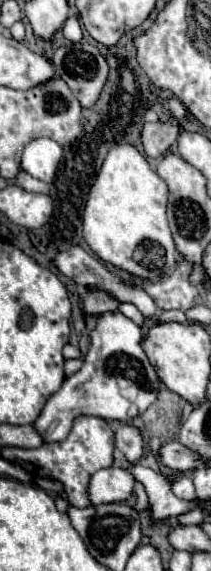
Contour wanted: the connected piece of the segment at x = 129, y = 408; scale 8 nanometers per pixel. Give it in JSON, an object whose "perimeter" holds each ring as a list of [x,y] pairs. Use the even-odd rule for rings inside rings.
{"perimeter":[[[105,313],[101,317],[95,317],[91,347],[85,355],[83,367],[79,369],[79,373],[65,379],[63,387],[55,395],[51,395],[45,409],[33,423],[45,443],[63,441],[71,431],[73,417],[77,415],[95,415],[131,423],[157,401],[161,381],[153,365],[149,363],[141,341],[143,329],[123,313]]]}

